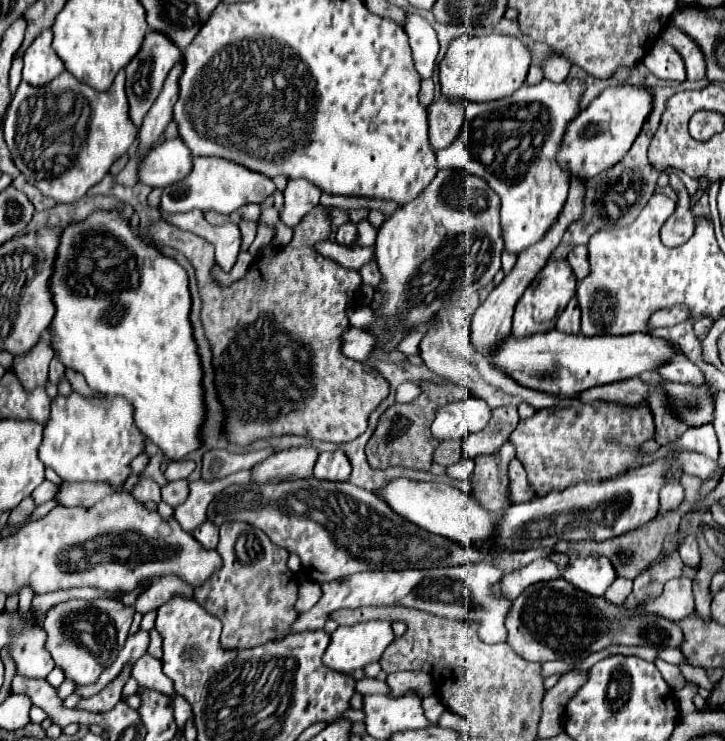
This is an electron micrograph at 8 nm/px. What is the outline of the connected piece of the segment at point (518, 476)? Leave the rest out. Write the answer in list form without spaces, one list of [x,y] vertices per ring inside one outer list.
[[[517,457],[509,463],[509,489],[507,489],[507,497],[511,503],[523,503],[533,499],[533,489],[529,489],[529,481],[525,477],[525,469],[521,465],[521,461],[517,461]]]

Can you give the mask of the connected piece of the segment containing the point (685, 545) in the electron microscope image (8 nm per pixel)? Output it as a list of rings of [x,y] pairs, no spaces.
[[[687,535],[687,537],[683,539],[681,547],[679,547],[679,553],[681,553],[681,559],[683,559],[687,565],[691,565],[691,567],[699,565],[701,553],[699,553],[699,547],[697,547],[697,537],[695,537],[695,535]]]

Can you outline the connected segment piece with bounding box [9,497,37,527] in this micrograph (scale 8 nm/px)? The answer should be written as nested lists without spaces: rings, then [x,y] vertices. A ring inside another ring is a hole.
[[[27,497],[27,499],[23,499],[13,511],[11,511],[11,517],[9,517],[9,527],[15,527],[15,525],[23,525],[29,517],[31,517],[31,513],[35,511],[35,501],[33,501],[33,497]]]

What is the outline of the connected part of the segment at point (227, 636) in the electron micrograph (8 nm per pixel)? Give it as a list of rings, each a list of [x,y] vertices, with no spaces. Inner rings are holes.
[[[225,521],[221,525],[217,551],[223,567],[205,585],[195,589],[195,601],[221,619],[221,647],[247,649],[283,637],[297,619],[297,611],[293,609],[297,601],[297,577],[287,567],[289,551],[277,547],[261,529],[243,521]]]

